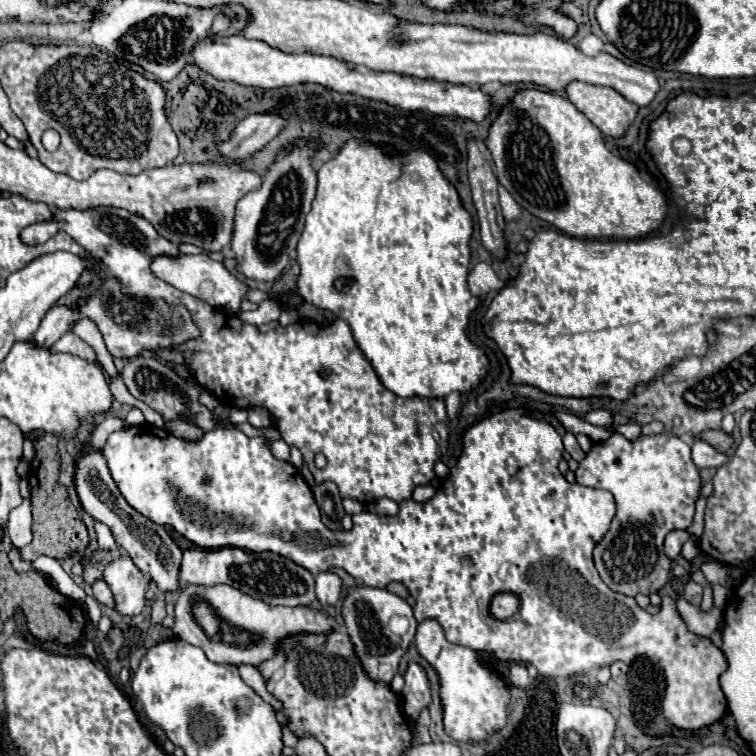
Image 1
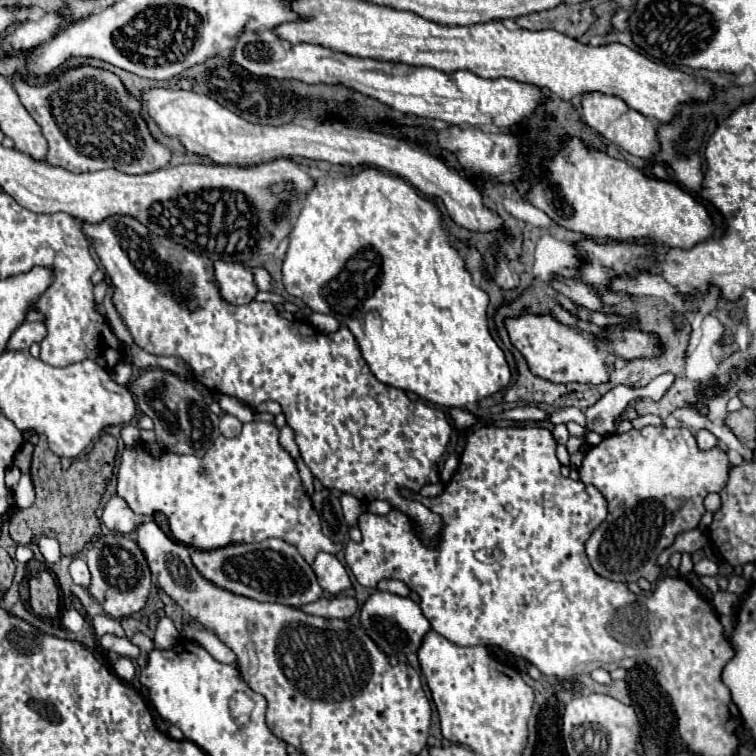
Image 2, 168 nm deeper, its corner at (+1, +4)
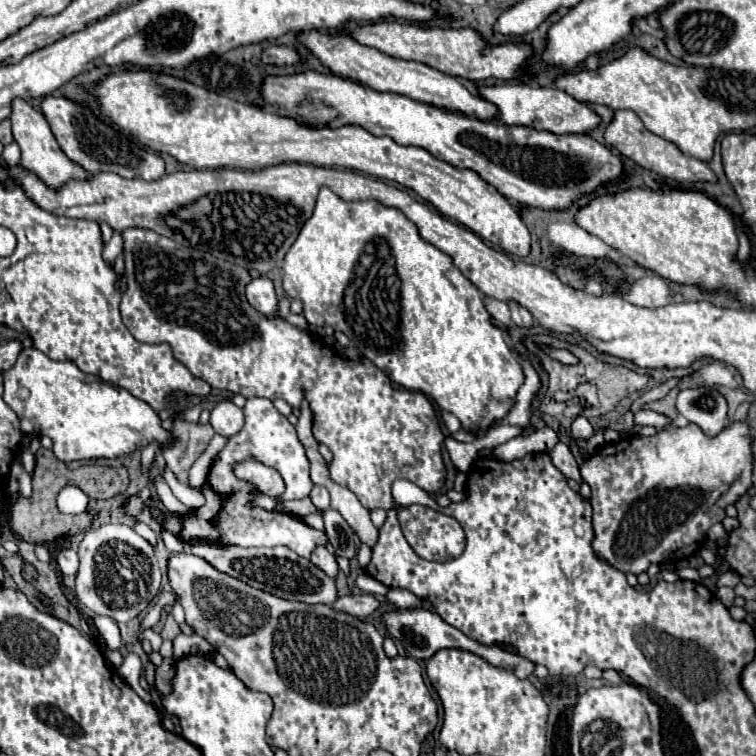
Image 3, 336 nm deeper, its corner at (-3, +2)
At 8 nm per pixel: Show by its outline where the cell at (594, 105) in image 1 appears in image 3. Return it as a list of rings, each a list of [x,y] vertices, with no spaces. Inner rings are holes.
[[[615,110],[615,118],[605,130],[605,142],[609,146],[615,146],[621,152],[621,156],[637,162],[639,166],[643,166],[647,170],[653,170],[655,174],[659,174],[663,178],[671,178],[671,180],[681,182],[681,184],[683,182],[689,182],[689,184],[693,184],[693,182],[717,182],[715,172],[705,162],[701,162],[697,158],[683,156],[681,150],[677,150],[677,146],[663,140],[661,136],[651,134],[633,110]]]

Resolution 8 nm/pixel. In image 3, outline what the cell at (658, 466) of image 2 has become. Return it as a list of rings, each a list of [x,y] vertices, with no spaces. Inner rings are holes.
[[[733,422],[717,436],[707,436],[697,424],[685,428],[667,426],[655,436],[633,436],[615,444],[605,444],[583,466],[581,476],[591,486],[595,552],[621,572],[641,574],[649,564],[677,562],[691,558],[701,548],[711,524],[725,518],[723,496],[731,490],[733,482],[753,468],[751,454],[753,434],[747,422]]]

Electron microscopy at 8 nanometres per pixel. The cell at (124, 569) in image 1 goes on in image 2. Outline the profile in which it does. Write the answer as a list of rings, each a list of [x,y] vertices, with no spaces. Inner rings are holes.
[[[125,534],[97,536],[93,544],[87,546],[85,560],[93,576],[93,584],[89,586],[89,590],[93,598],[103,606],[107,616],[111,618],[131,616],[145,606],[151,592],[151,572],[135,540],[131,540]]]

